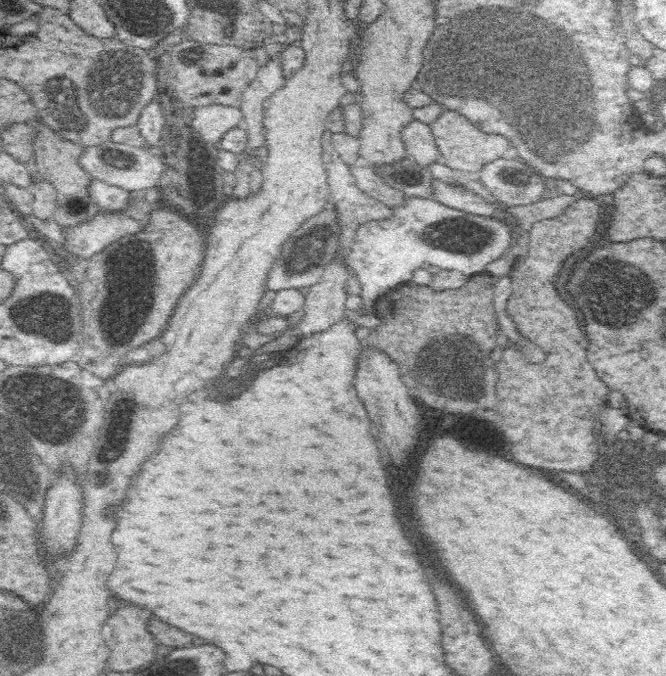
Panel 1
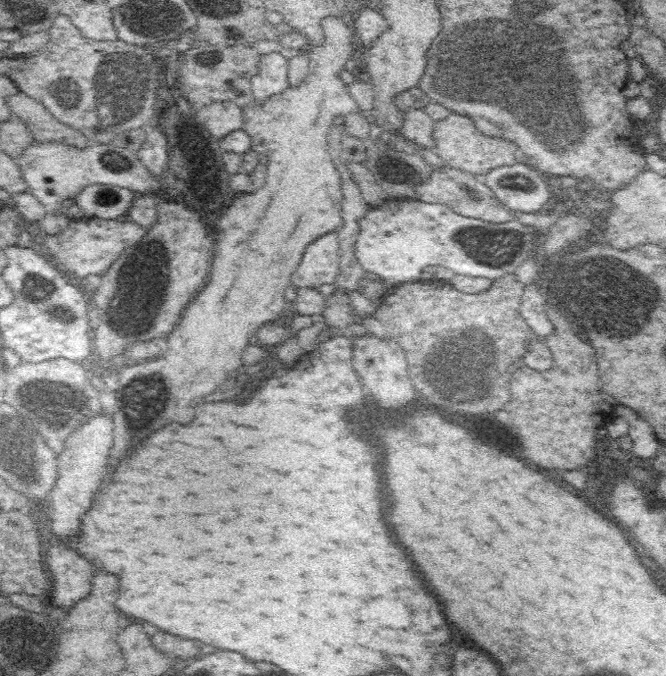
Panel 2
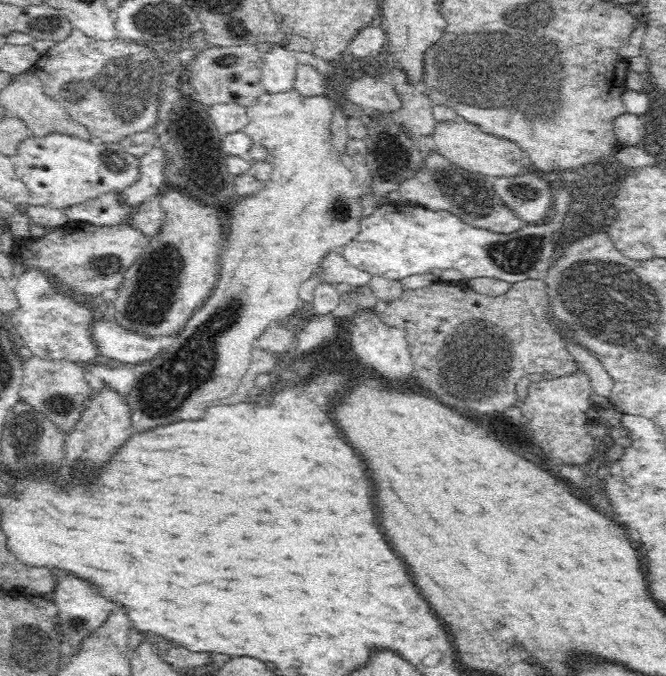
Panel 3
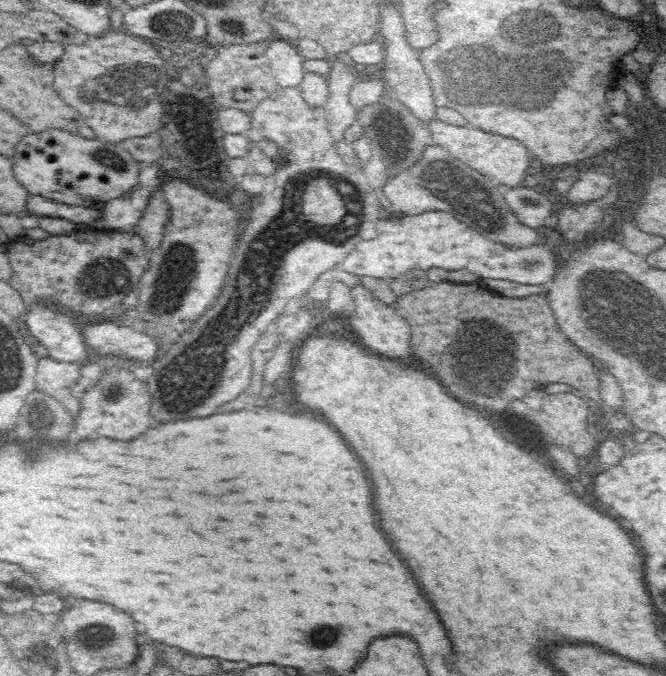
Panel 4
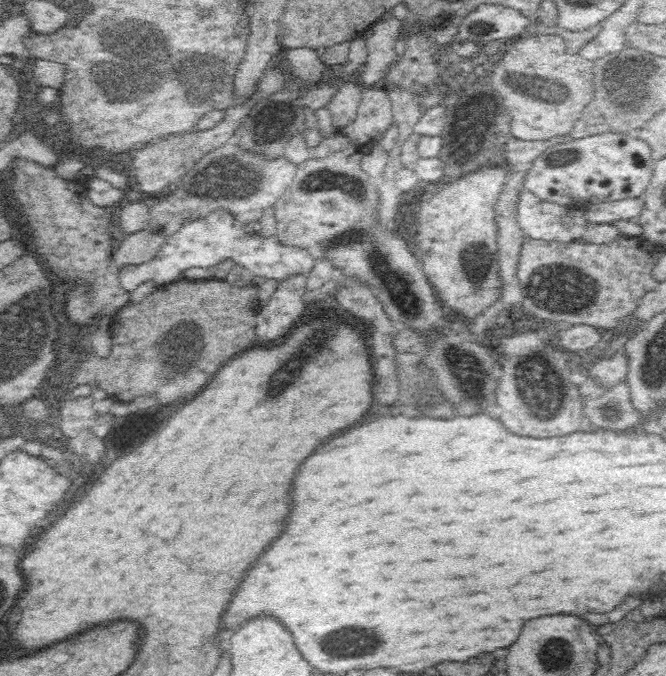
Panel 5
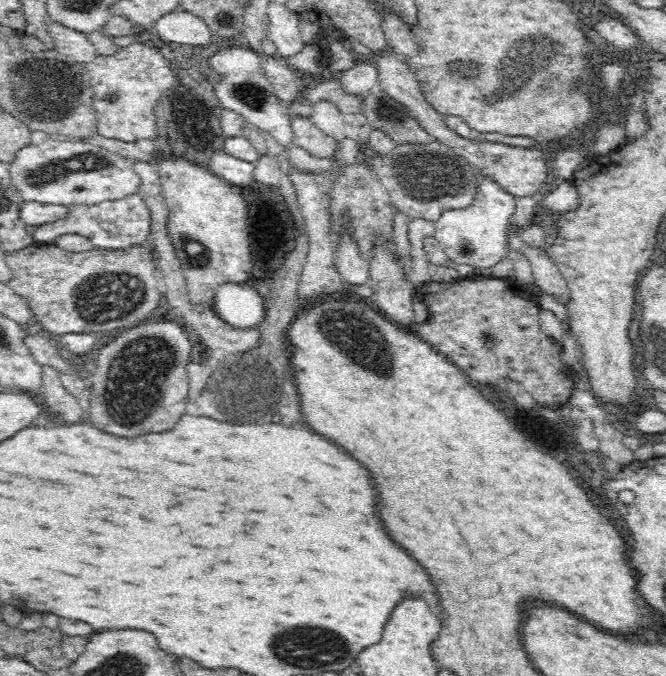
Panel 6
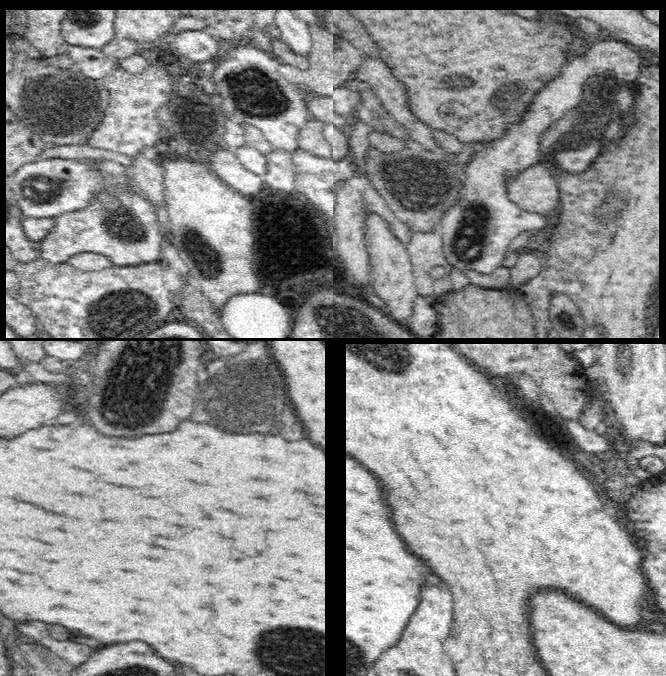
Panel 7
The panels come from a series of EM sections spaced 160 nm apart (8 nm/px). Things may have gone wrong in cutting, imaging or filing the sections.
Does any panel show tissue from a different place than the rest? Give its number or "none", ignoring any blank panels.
none

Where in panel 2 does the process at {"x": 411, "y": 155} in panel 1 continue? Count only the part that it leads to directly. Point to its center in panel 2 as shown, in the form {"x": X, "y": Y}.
{"x": 418, "y": 128}

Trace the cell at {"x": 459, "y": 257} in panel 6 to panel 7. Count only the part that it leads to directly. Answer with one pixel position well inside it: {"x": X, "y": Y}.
{"x": 476, "y": 233}

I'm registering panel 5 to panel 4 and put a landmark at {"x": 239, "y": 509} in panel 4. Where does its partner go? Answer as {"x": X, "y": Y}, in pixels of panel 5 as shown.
{"x": 426, "y": 509}

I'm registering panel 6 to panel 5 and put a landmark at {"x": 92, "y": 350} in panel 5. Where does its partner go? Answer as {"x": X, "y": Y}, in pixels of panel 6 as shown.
{"x": 573, "y": 350}

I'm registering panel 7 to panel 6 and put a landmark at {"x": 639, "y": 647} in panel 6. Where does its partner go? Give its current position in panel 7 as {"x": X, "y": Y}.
{"x": 651, "y": 652}

